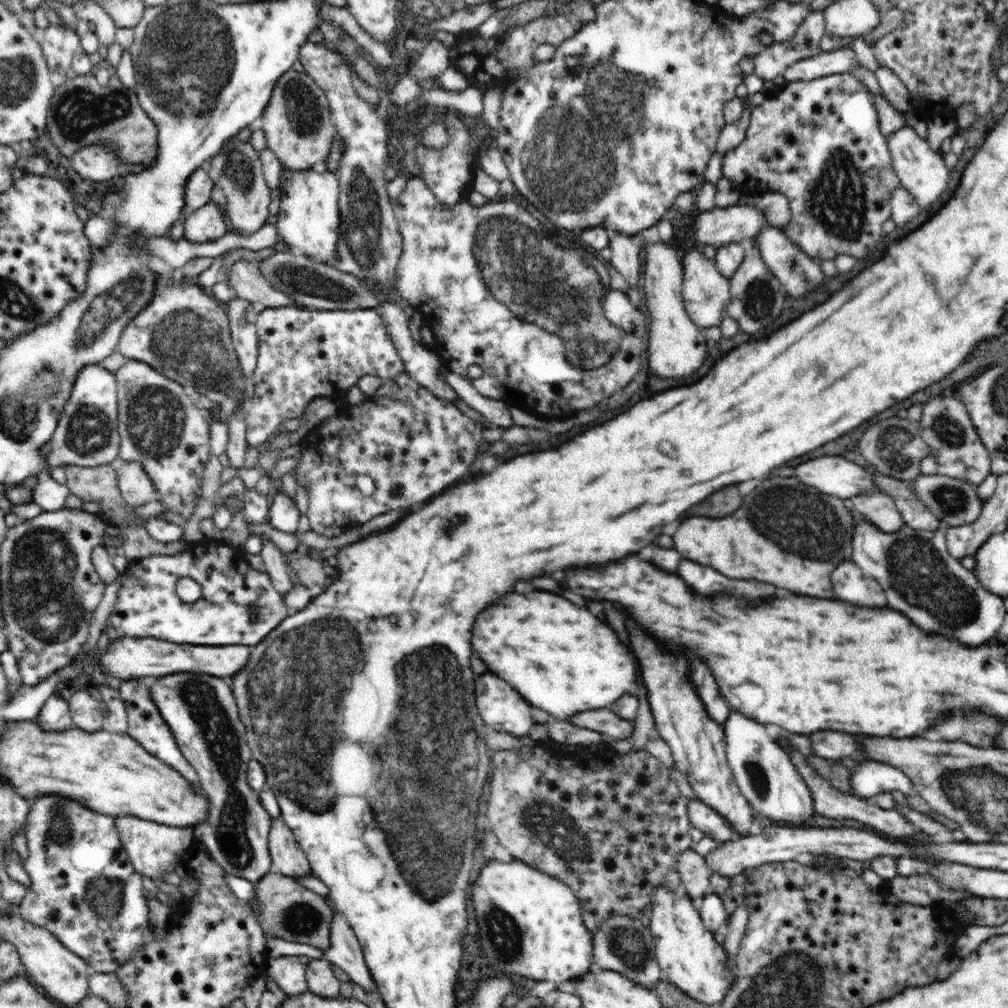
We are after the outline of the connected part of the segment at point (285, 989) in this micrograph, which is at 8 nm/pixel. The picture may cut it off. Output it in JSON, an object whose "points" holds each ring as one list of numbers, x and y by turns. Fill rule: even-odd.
{"points":[[280,956,277,958,269,958,267,962,266,975,269,975,274,981,276,981,286,998,292,998,292,996,308,991,305,966,300,963,298,956]]}

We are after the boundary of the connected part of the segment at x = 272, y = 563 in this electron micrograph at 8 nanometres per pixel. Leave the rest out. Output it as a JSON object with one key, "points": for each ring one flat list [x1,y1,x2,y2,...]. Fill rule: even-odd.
{"points":[[270,539,263,540,261,545,260,556,265,562,265,568,272,579,274,588,280,595,285,595,291,589,292,582,290,581,290,574,288,574,283,552]]}

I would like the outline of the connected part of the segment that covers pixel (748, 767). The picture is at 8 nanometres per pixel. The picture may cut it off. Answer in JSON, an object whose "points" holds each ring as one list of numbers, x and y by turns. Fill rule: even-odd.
{"points":[[731,710,723,729,727,762,740,792,756,814,766,816,774,824,802,825,816,813,810,789,788,753,776,740,770,739,765,724]]}

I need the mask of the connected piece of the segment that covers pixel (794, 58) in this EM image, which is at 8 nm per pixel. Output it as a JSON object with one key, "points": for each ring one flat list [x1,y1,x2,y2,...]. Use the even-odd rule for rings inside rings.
{"points":[[824,10,812,11,788,43,772,43,770,46,765,47,763,52,760,52,760,54,753,58,753,73,764,81,774,80,782,75,782,72,791,64,822,54,822,51,820,51,820,40,826,35,826,19,824,14]]}

